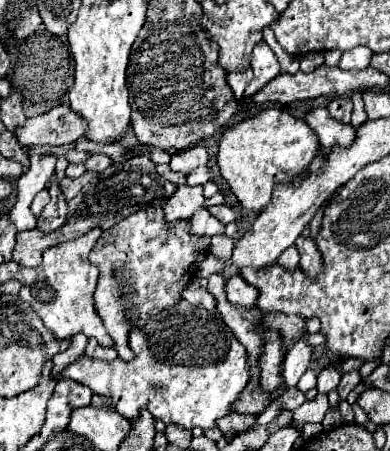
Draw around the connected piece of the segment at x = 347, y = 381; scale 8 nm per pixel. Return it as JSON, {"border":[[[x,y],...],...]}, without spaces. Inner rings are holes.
{"border":[[[350,371],[350,373],[344,373],[342,375],[342,379],[340,379],[340,385],[338,385],[338,395],[342,397],[342,399],[346,399],[348,397],[348,393],[360,383],[362,379],[360,379],[360,373],[358,371]]]}

